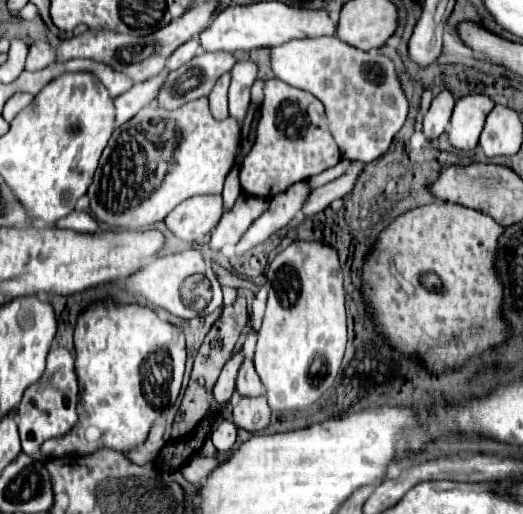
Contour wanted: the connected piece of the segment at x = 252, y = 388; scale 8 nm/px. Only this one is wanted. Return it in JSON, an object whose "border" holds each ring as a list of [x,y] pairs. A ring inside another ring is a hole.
{"border":[[[246,354],[244,356],[244,362],[238,370],[238,380],[236,380],[236,386],[238,386],[238,392],[242,396],[258,396],[264,392],[262,388],[262,382],[254,370],[254,364],[252,364],[252,356]]]}

